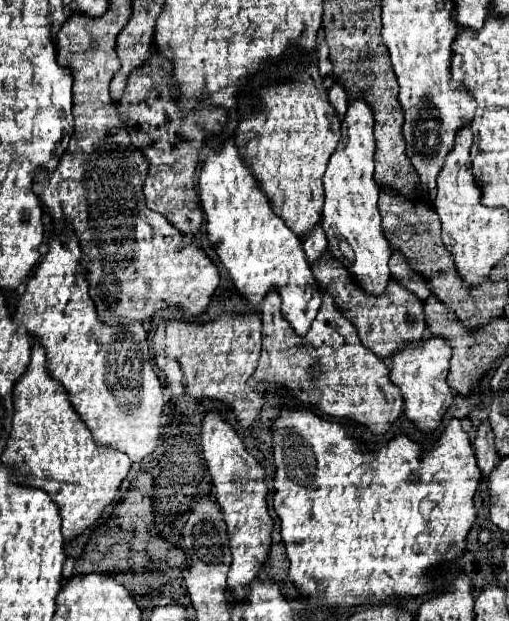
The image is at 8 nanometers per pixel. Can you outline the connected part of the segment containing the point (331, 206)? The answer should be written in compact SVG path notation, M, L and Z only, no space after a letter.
M359 95L349 101L343 125L341 141L335 153L329 159L327 171L323 175L325 185L325 205L323 205L323 229L329 239L331 253L349 267L353 279L369 293L379 295L385 291L389 279L389 241L385 239L381 215L377 209L379 185L373 177L373 155L375 155L375 137L373 137L373 109Z

